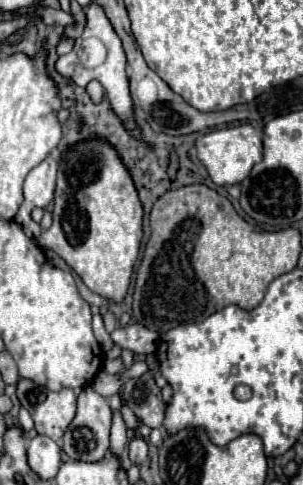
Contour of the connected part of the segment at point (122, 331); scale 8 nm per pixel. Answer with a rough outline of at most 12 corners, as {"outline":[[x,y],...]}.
{"outline":[[134,323],[112,331],[112,341],[134,353],[154,353],[158,333]]}

